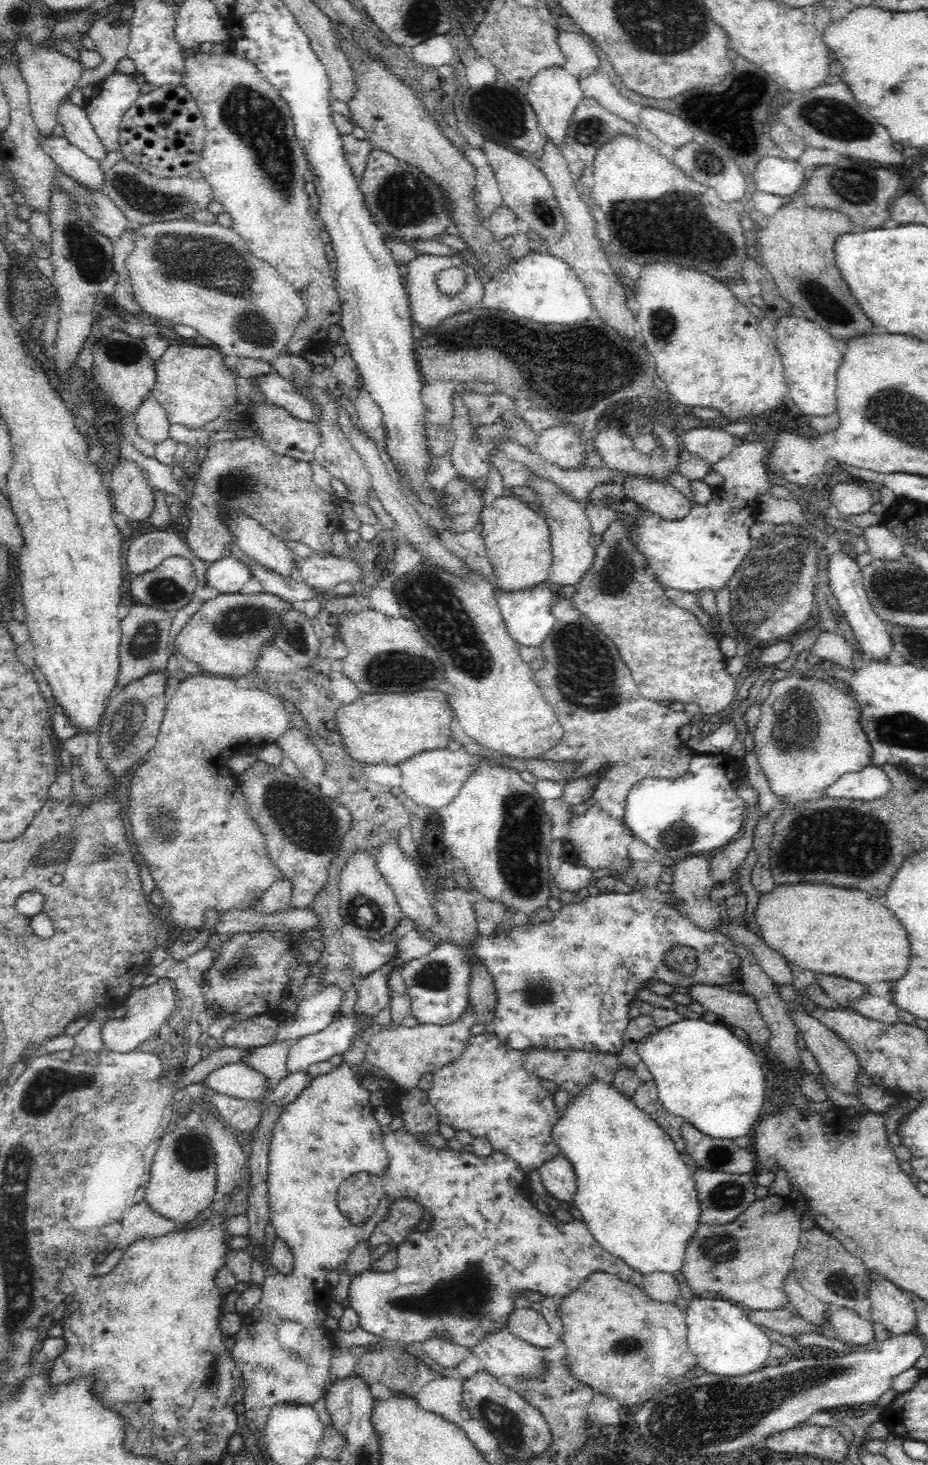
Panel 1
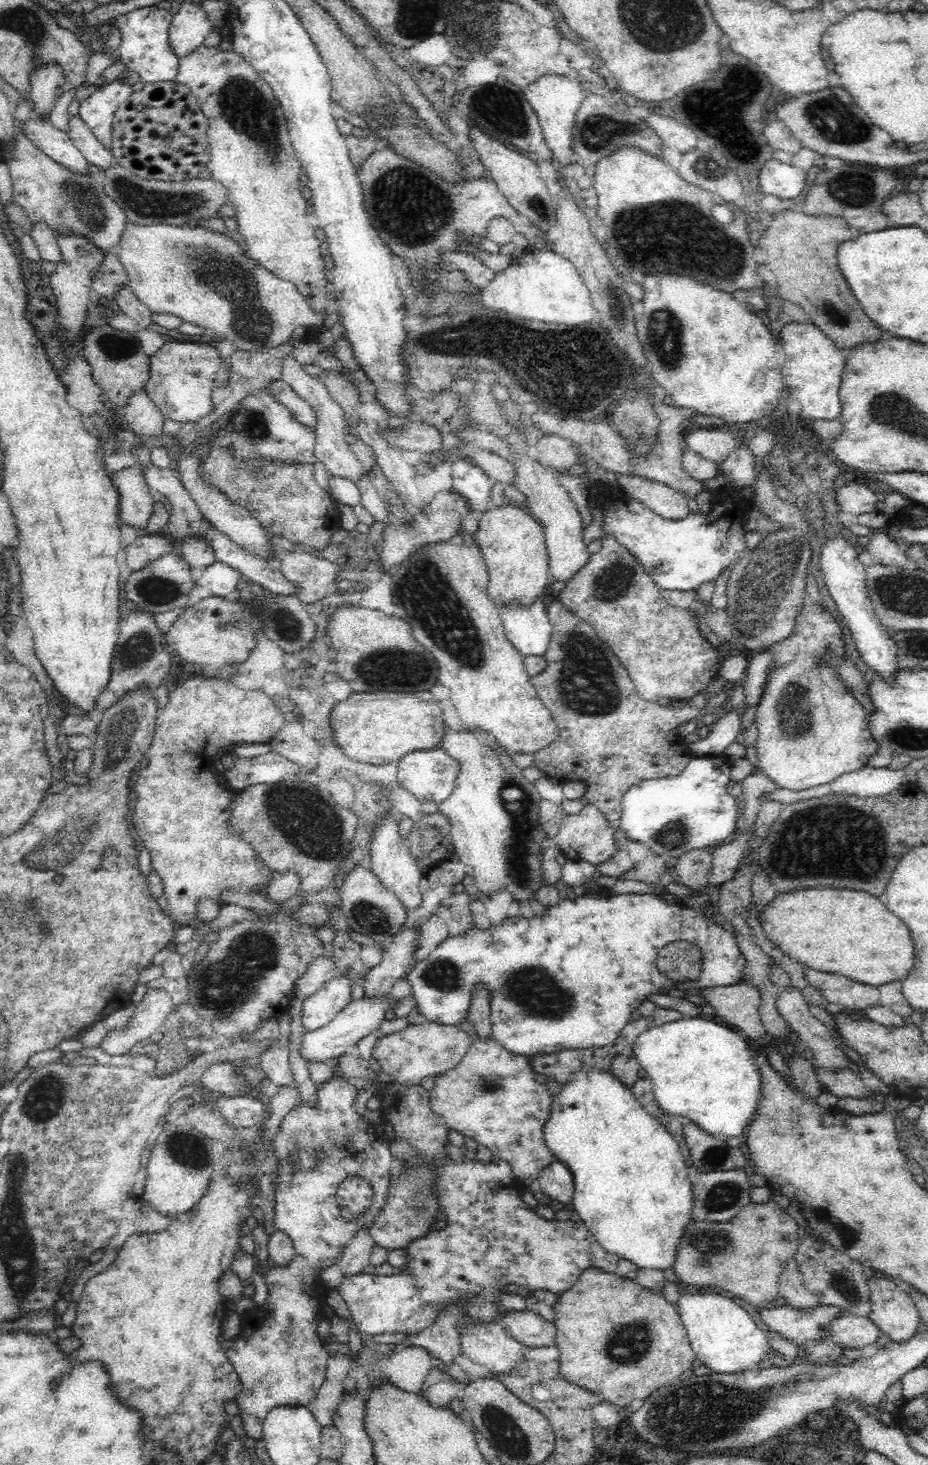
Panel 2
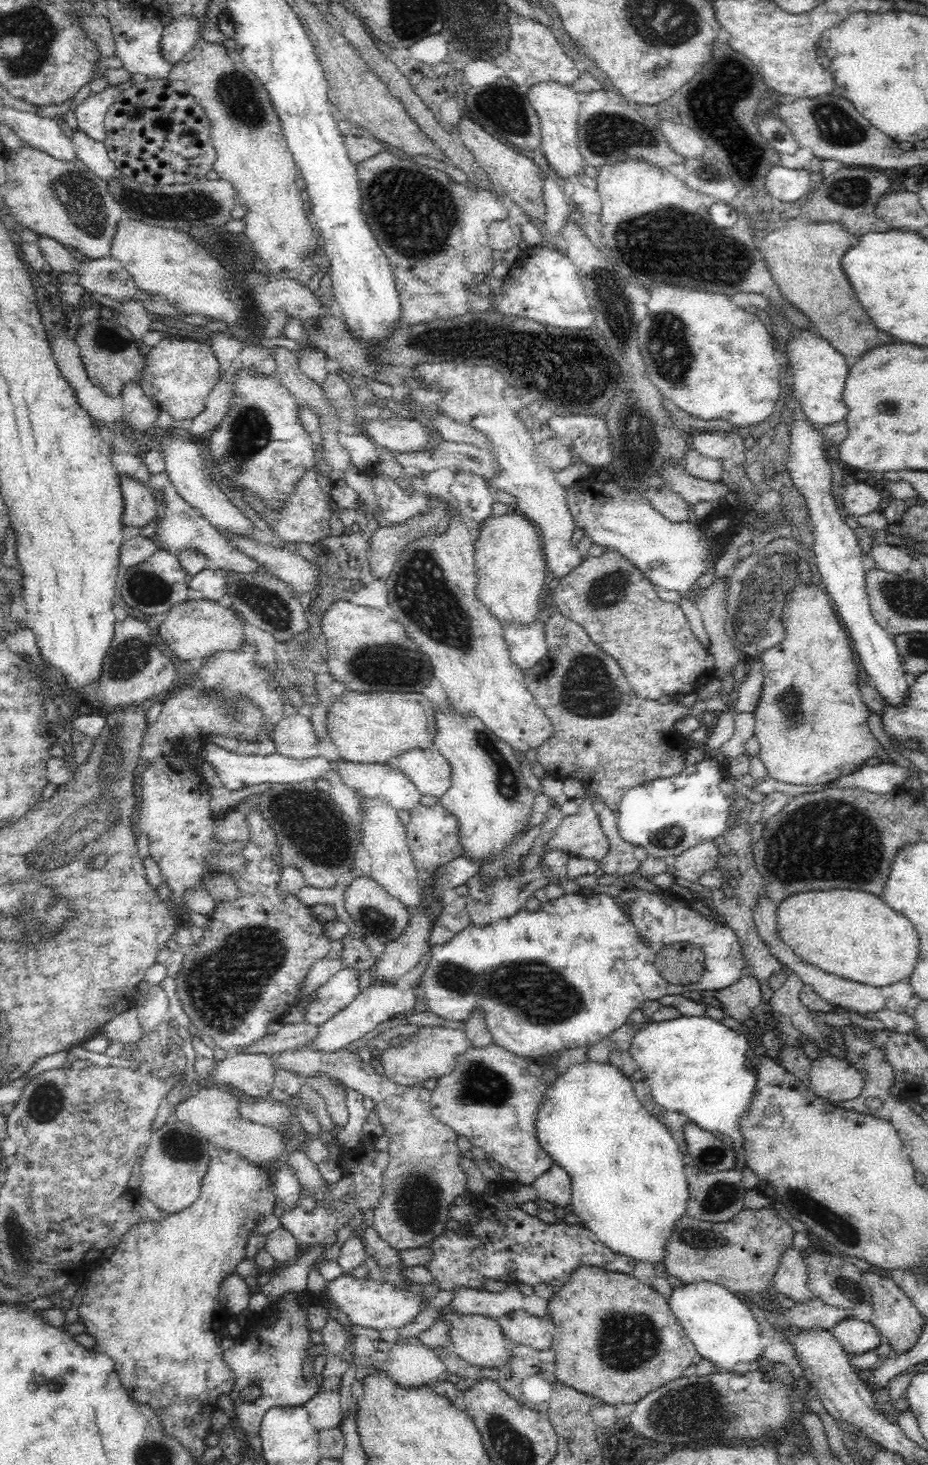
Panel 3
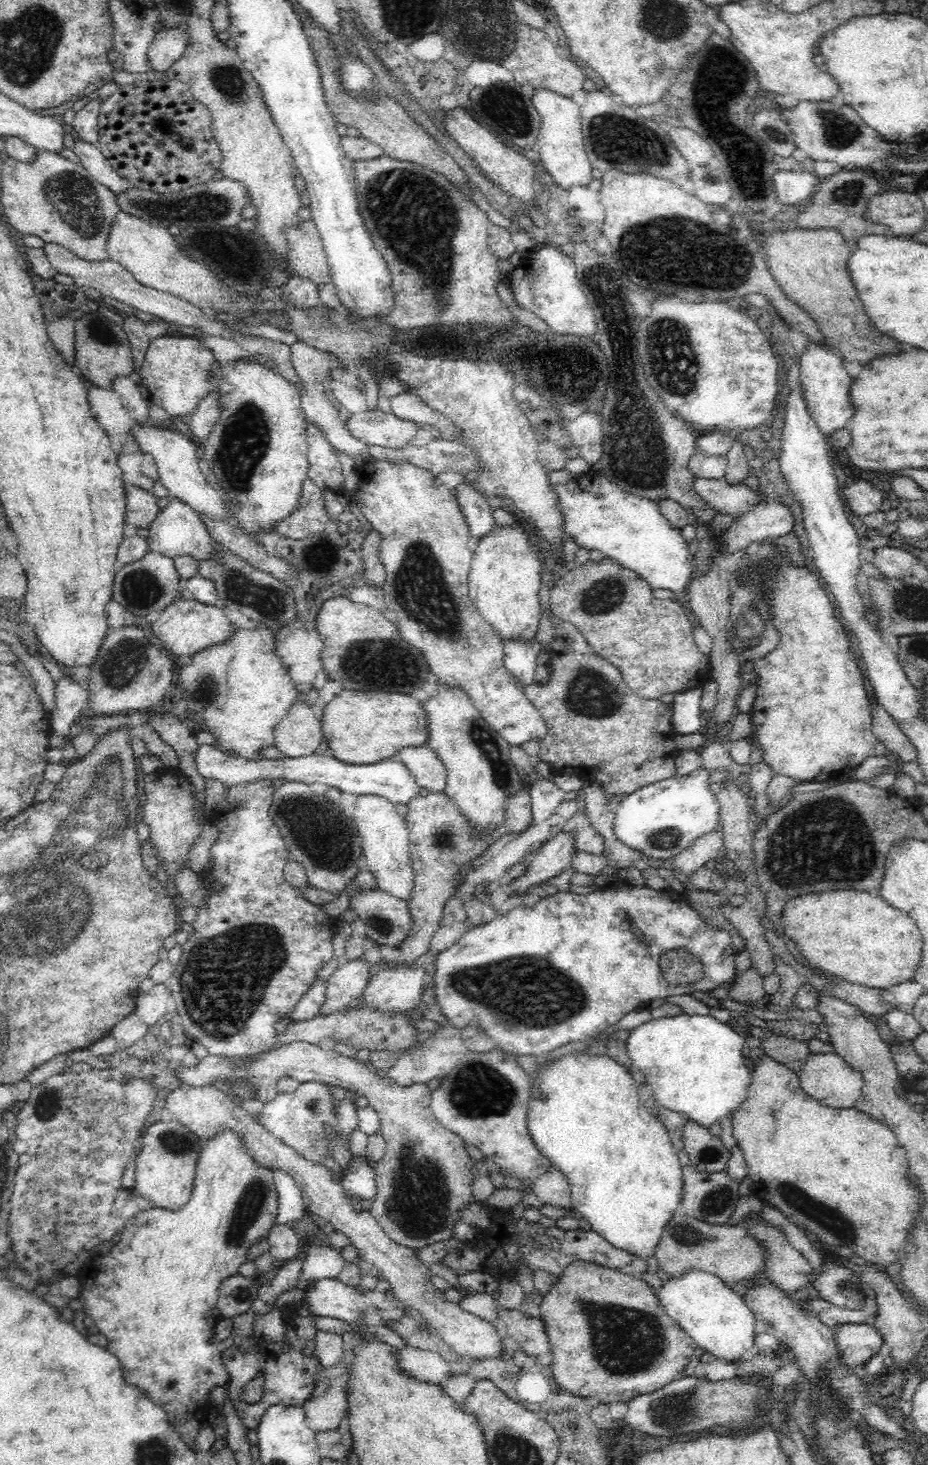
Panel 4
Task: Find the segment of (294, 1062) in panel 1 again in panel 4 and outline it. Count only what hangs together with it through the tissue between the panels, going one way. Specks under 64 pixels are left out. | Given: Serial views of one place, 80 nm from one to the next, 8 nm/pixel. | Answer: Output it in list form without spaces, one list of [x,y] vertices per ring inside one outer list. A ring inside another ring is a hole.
[[[396,966],[396,968],[382,968],[377,976],[374,976],[366,984],[364,992],[359,998],[350,1005],[350,1009],[374,1009],[380,1013],[404,1013],[411,1012],[417,1008],[421,1008],[422,996],[422,978],[424,978],[424,970],[412,970],[406,966]]]

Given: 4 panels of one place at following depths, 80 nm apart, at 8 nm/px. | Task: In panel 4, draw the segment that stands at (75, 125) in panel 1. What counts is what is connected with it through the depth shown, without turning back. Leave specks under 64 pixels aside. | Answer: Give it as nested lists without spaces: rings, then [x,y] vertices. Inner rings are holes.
[[[78,138],[73,144],[72,152],[80,158],[81,165],[94,177],[94,180],[97,180],[103,188],[108,187],[115,195],[120,194],[120,190],[126,190],[130,185],[113,169],[95,143]]]

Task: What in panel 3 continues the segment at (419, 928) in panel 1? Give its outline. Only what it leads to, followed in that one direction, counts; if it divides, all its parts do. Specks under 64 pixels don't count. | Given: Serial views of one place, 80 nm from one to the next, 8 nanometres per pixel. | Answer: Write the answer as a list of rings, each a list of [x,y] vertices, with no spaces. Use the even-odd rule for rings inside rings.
[[[380,798],[368,799],[363,802],[363,813],[360,814],[359,820],[362,826],[360,841],[369,855],[371,877],[406,907],[420,907],[422,894],[417,868],[407,843],[406,829],[398,819],[397,810]]]

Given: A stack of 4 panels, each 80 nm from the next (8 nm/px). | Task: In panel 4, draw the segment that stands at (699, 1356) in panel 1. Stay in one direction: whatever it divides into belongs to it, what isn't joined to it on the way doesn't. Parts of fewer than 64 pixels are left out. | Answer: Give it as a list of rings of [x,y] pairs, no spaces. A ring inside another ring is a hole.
[[[693,1270],[684,1273],[681,1277],[672,1277],[660,1288],[657,1297],[660,1299],[666,1312],[679,1324],[684,1334],[690,1335],[696,1346],[699,1346],[703,1352],[708,1352],[716,1359],[724,1363],[736,1362],[741,1356],[749,1351],[755,1345],[755,1316],[748,1305],[743,1301],[740,1290],[734,1290],[716,1275],[704,1271]]]

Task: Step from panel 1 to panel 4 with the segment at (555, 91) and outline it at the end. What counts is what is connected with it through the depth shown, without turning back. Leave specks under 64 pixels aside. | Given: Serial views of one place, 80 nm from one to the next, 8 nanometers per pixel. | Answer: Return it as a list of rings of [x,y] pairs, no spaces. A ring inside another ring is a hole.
[[[544,88],[536,89],[531,101],[541,118],[536,150],[545,168],[552,174],[555,182],[564,189],[564,193],[573,185],[586,186],[593,179],[590,175],[592,165],[584,152],[578,103],[571,97]]]

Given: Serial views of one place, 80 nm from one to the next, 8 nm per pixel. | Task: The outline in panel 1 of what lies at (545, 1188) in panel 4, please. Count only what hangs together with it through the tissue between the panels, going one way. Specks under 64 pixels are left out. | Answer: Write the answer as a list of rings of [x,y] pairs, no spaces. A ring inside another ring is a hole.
[[[556,1154],[538,1167],[542,1184],[556,1200],[567,1203],[577,1191],[576,1174],[572,1163],[563,1155]]]

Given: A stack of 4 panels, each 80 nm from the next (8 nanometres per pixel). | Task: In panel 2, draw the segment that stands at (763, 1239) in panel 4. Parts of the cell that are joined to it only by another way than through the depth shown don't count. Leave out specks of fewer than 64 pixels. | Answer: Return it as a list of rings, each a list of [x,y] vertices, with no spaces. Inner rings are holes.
[[[794,1260],[790,1261],[779,1276],[779,1293],[783,1303],[800,1311],[811,1311],[821,1304],[813,1294],[808,1292],[802,1282],[800,1269]]]

